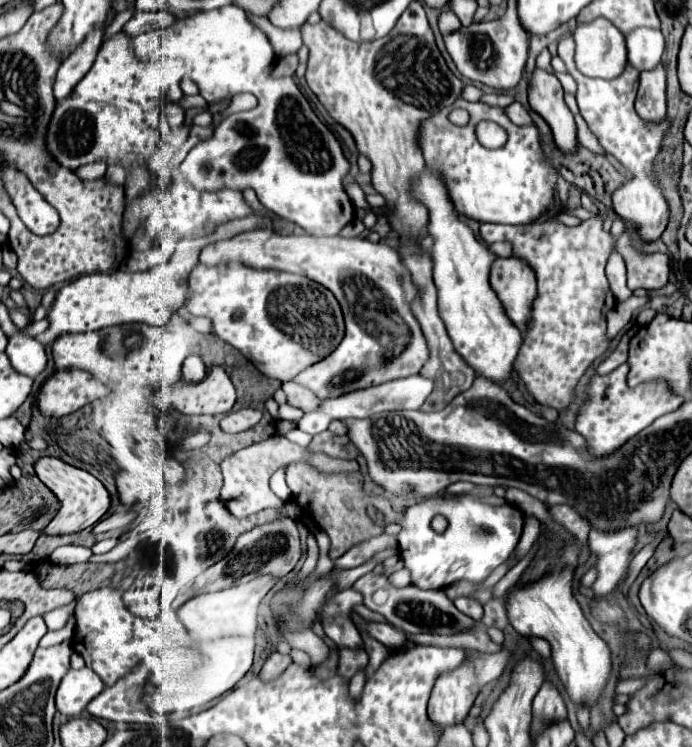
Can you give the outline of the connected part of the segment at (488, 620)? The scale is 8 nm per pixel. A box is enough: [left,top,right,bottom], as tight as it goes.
[481,597,509,629]

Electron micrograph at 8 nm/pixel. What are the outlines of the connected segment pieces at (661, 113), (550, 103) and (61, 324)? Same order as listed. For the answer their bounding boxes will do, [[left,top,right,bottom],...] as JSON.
[[635,65,667,123],[529,69,579,153],[37,259,193,345]]

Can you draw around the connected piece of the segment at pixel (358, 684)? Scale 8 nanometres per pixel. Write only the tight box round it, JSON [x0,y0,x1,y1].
[349,671,366,699]

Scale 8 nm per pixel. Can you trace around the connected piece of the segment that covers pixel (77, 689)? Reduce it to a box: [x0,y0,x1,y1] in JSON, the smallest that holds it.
[55,667,105,717]

